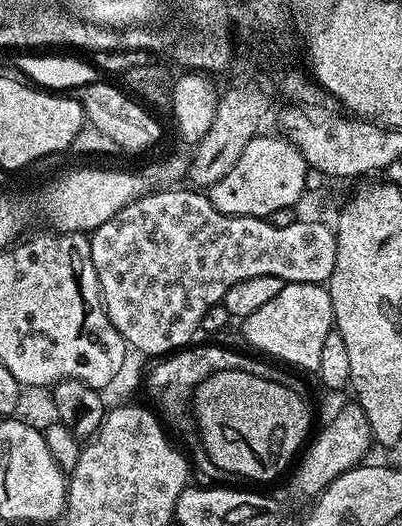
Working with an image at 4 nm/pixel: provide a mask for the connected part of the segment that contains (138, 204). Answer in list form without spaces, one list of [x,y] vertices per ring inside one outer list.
[[[160,189],[142,195],[89,235],[103,307],[128,348],[135,350],[136,347],[154,357],[166,356],[188,346],[194,340],[191,338],[200,334],[205,313],[223,302],[225,293],[229,293],[233,285],[253,277],[281,277],[284,283],[323,285],[333,273],[333,265],[337,265],[335,232],[322,221],[279,225],[267,217],[226,215],[211,204],[202,190],[171,190]]]

